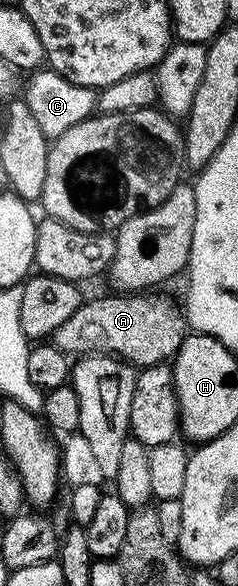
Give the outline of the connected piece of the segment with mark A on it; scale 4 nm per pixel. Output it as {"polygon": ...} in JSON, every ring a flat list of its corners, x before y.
{"polygon":[[117,293,113,297,103,295,100,299,88,298,77,309,77,313,73,313,73,317,69,317,69,321,55,331,54,346,64,353,87,353,92,349,112,347,112,352,124,351,128,356,123,355,139,369,174,360,185,338,184,316,180,308,178,311,171,304,154,299,151,295,154,294]]}

